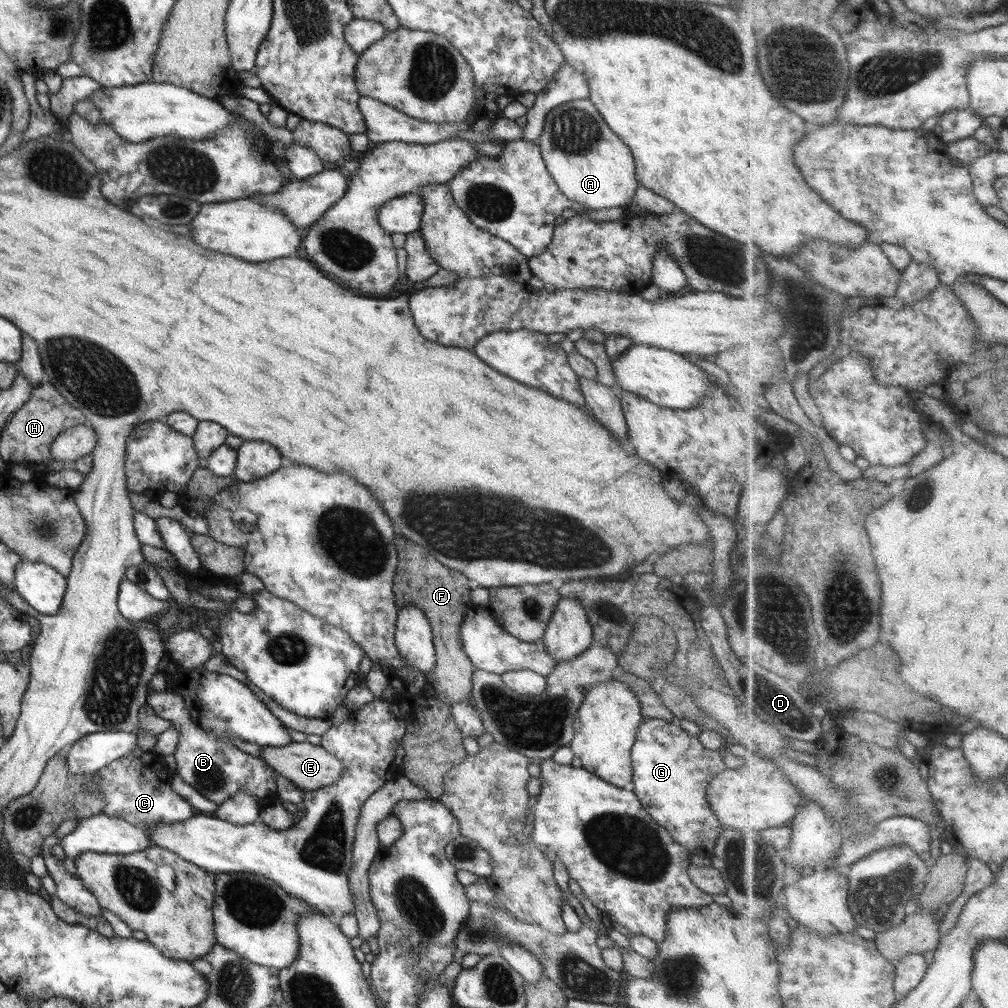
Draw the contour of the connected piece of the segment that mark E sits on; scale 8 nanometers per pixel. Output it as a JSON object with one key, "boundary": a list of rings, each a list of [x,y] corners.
{"boundary":[[[307,740],[292,741],[284,747],[262,747],[261,756],[258,757],[278,774],[285,776],[294,785],[305,791],[318,790],[328,784],[338,782],[342,776],[345,765],[334,754],[327,752],[321,745],[313,746]]]}

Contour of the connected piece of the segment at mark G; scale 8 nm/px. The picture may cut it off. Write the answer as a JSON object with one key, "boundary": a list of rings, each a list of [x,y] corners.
{"boundary":[[[656,718],[642,722],[630,758],[633,791],[646,812],[691,854],[710,856],[724,828],[710,808],[706,788],[714,776],[730,765],[733,754],[705,748],[697,736],[688,734],[678,724]]]}

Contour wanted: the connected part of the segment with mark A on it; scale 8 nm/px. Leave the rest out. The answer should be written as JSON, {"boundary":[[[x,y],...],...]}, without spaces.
{"boundary":[[[590,99],[571,100],[552,108],[546,115],[543,131],[536,140],[546,168],[560,192],[574,203],[600,215],[607,208],[627,209],[640,185],[630,148],[604,122]]]}

